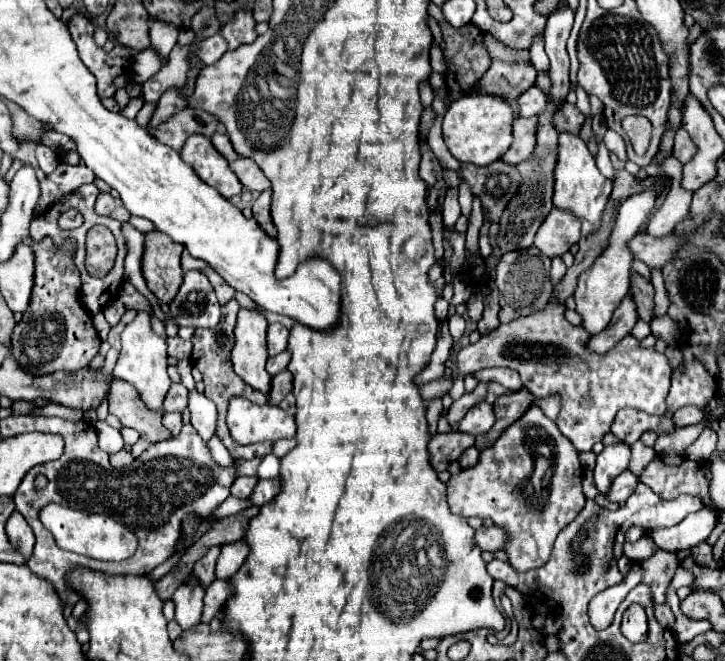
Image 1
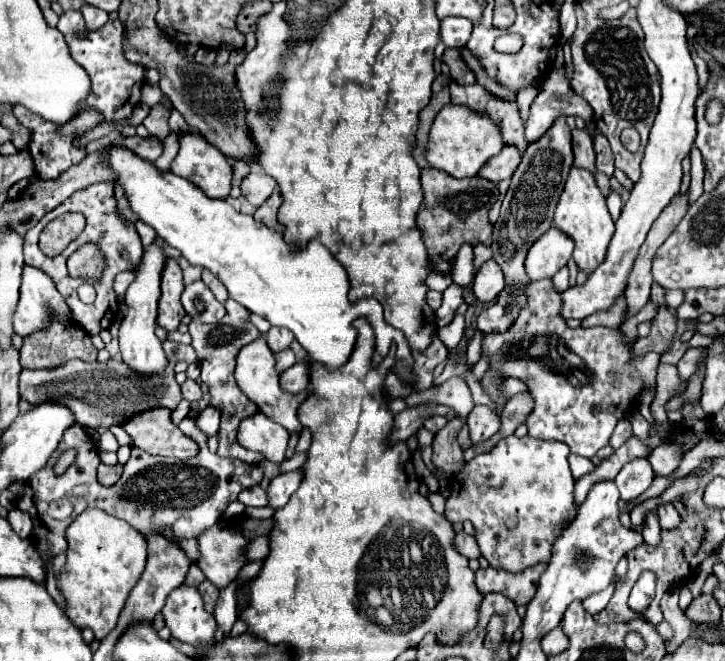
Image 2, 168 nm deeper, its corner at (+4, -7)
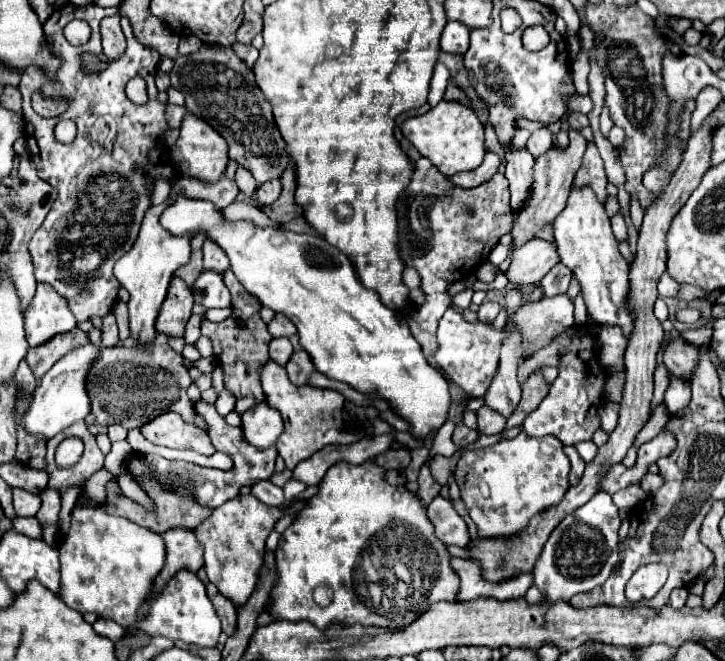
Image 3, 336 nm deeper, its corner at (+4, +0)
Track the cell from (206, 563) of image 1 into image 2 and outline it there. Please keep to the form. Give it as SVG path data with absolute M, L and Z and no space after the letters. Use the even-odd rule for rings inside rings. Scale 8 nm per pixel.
M203 580L203 582L197 586L197 590L199 590L199 592L201 592L201 596L203 596L205 610L207 610L207 612L213 612L215 600L217 600L217 596L219 596L219 588L217 588L215 584L211 584L209 580Z

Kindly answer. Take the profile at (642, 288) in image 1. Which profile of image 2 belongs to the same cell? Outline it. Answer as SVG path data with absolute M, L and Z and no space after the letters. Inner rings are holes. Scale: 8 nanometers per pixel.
M659 306L657 314L651 318L649 336L645 340L635 340L633 352L637 352L637 356L643 356L647 352L657 352L657 354L667 352L667 348L671 346L673 334L677 330L675 322L677 320L673 318L673 314L665 306Z

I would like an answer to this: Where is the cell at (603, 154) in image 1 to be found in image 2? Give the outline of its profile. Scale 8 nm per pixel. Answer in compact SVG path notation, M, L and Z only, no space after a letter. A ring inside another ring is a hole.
M609 190L609 194L607 194L607 208L609 208L613 220L617 220L617 216L621 214L621 206L623 206L621 196L615 190Z

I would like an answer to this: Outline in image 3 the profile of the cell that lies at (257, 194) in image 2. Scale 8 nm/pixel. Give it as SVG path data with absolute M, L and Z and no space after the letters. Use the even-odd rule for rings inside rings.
M267 181L265 185L261 185L257 191L255 191L255 199L261 203L261 205L271 205L279 199L281 195L281 181Z

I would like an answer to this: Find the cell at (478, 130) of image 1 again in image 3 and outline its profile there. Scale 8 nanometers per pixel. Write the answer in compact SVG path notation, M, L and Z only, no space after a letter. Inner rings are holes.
M441 101L437 107L429 109L421 117L411 117L401 125L403 135L409 139L409 143L433 165L439 169L441 175L453 177L463 171L477 169L481 165L483 155L485 155L485 145L483 145L483 125L479 123L477 115L455 101Z

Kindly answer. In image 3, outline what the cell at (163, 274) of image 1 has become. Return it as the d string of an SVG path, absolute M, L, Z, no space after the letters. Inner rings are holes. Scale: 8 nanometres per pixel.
M173 279L167 299L155 321L155 329L169 337L183 337L185 325L193 313L193 293L181 279Z

